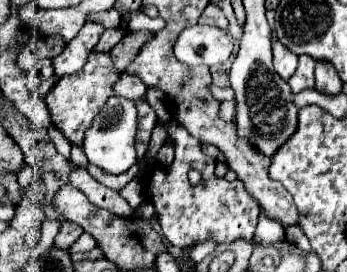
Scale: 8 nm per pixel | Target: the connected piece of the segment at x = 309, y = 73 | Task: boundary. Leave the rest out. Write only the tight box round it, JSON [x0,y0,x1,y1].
[288,56,314,92]

